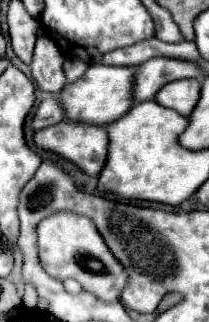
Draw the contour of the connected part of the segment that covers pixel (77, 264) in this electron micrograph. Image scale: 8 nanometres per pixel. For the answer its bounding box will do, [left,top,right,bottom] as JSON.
[37,212,129,304]

